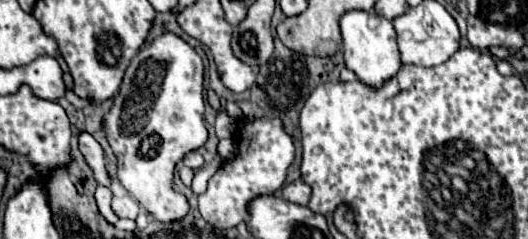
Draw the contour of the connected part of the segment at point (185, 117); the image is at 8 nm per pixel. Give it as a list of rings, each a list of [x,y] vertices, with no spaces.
[[[167,31],[155,37],[149,47],[141,49],[131,59],[121,91],[113,99],[111,111],[105,117],[105,133],[119,159],[117,175],[121,185],[129,191],[131,197],[141,203],[141,207],[145,207],[155,219],[163,223],[179,219],[187,213],[187,199],[173,191],[173,169],[177,161],[181,161],[187,151],[195,151],[207,141],[207,129],[203,119],[203,71],[203,61],[197,51],[181,37]]]

